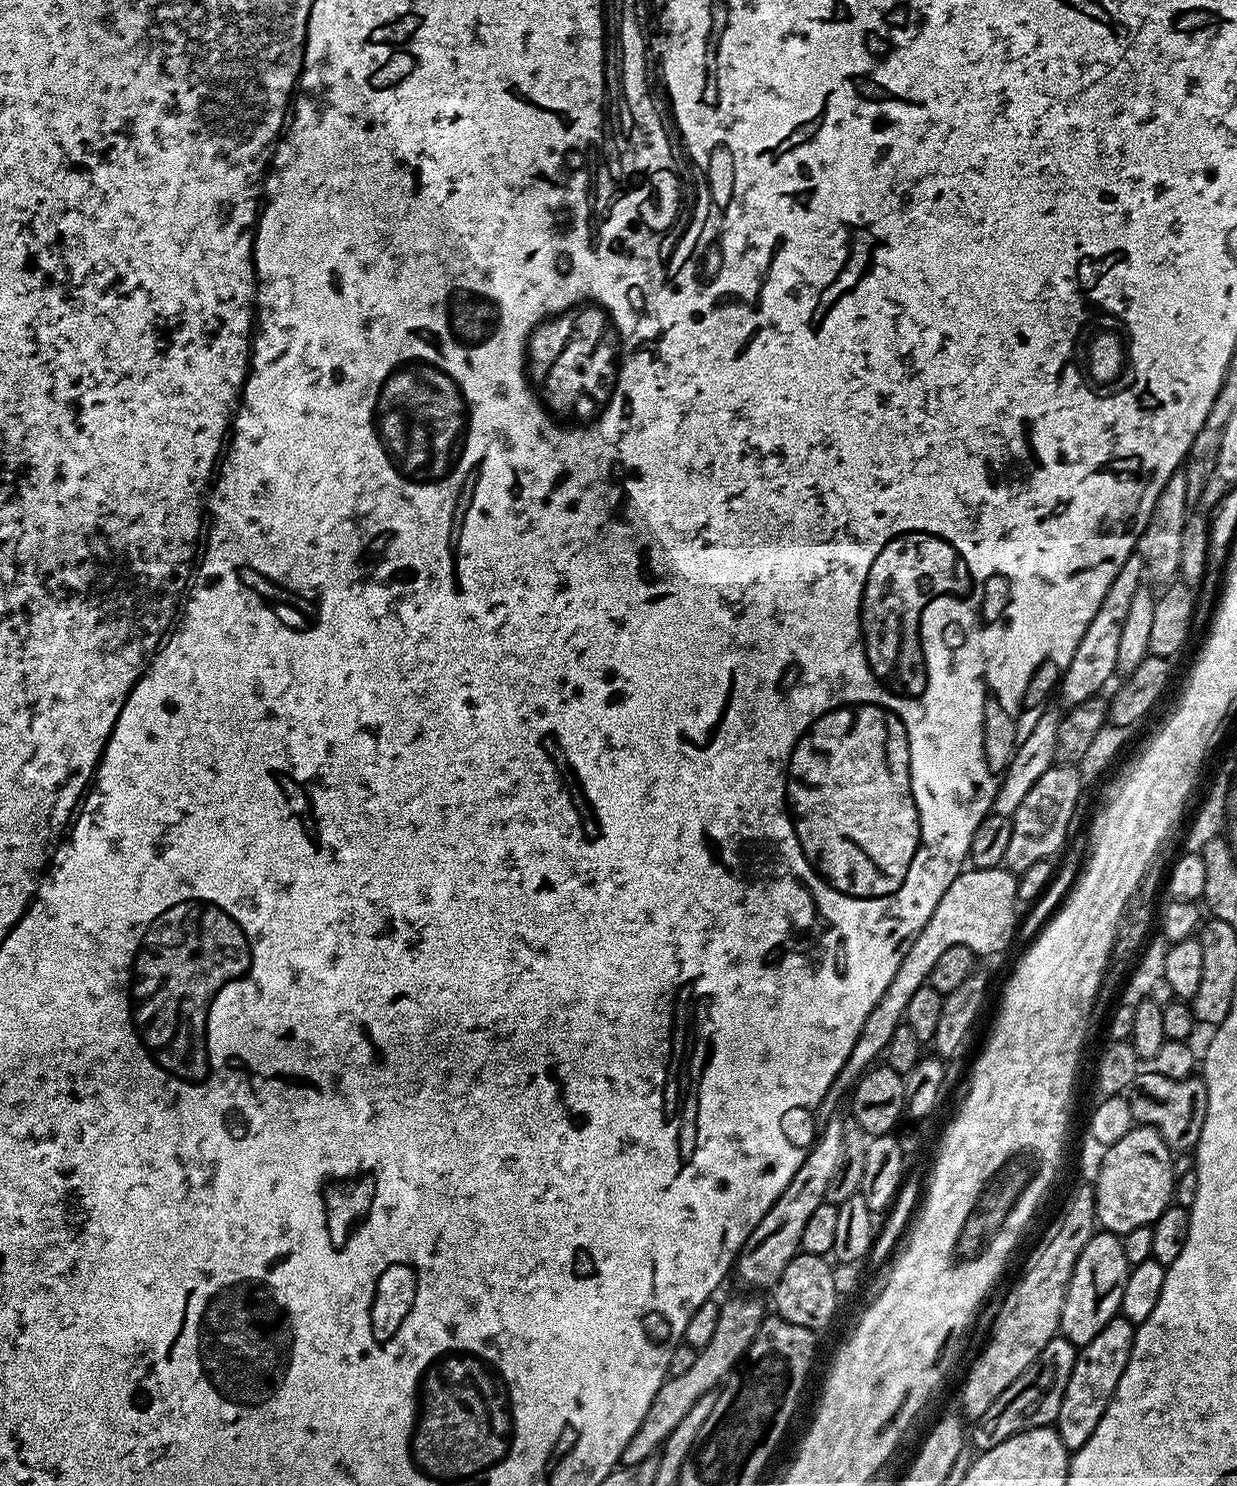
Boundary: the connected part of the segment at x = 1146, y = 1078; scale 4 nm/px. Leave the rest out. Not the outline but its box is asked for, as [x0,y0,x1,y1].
[1126,1070,1208,1154]

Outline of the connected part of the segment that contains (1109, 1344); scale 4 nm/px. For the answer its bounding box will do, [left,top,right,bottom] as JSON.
[1054,1314,1137,1450]

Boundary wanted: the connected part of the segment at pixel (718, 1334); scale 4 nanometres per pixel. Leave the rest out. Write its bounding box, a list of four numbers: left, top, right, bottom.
[620,1294,766,1468]

